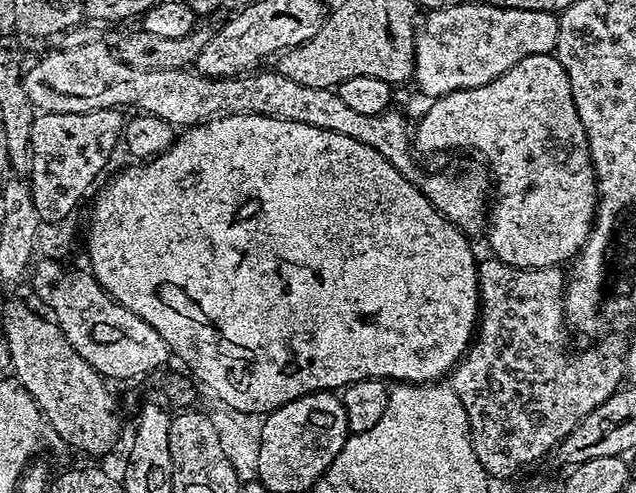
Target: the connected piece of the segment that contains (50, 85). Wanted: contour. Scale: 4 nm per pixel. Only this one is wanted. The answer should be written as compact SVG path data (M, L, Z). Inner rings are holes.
M98 38L87 42L83 46L71 46L70 48L54 48L46 51L42 60L34 62L30 68L23 72L27 98L31 98L34 109L38 113L54 112L55 114L79 114L90 112L100 108L117 108L121 104L130 104L133 110L157 116L174 126L196 126L202 122L208 122L222 114L230 112L255 112L260 116L273 116L277 120L294 120L295 122L307 122L307 126L319 126L323 130L335 130L335 134L347 134L347 138L355 138L383 154L395 170L399 170L411 181L416 181L417 164L413 161L414 149L411 147L411 132L405 129L405 120L394 110L386 110L379 114L359 114L351 110L341 101L333 88L316 88L315 86L303 86L299 82L291 82L283 73L270 70L250 70L236 76L204 76L196 70L188 67L171 69L139 69L128 65L120 59L112 47L109 48Z

